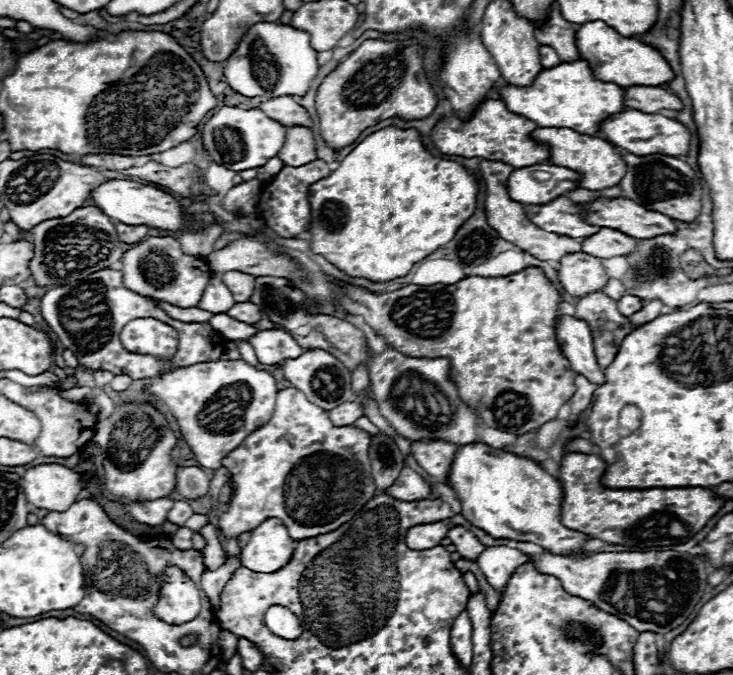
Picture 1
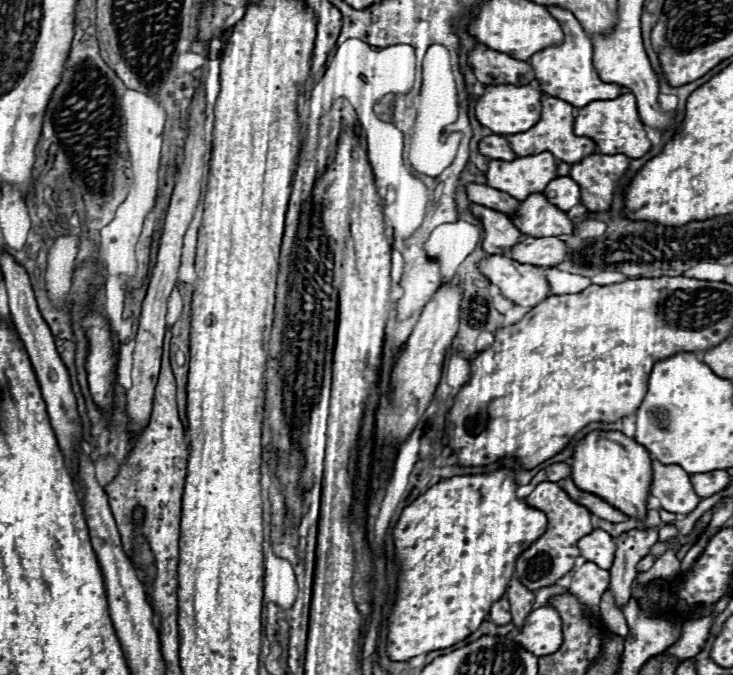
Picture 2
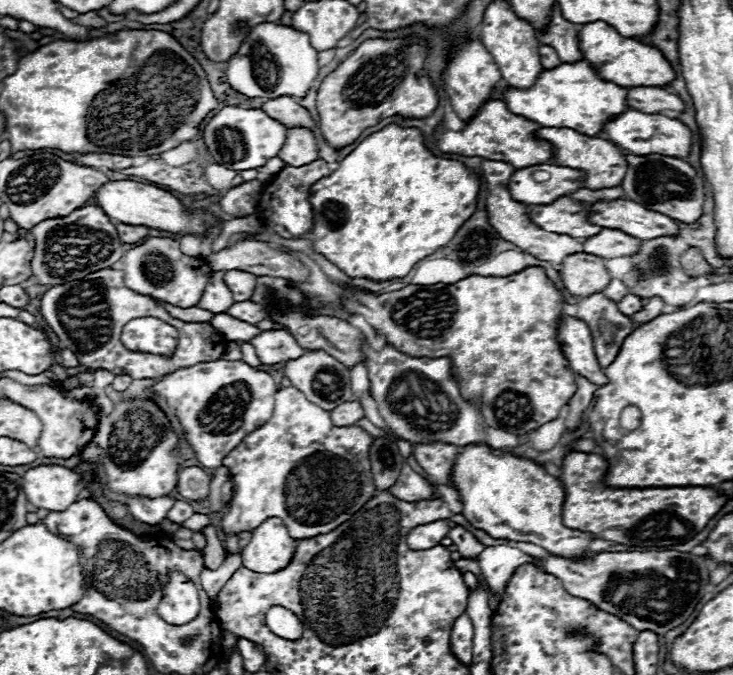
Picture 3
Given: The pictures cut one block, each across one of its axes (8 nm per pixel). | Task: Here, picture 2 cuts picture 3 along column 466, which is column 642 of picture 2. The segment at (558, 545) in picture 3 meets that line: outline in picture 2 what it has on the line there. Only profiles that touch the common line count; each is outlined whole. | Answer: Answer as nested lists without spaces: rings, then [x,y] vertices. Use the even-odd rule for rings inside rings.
[[[590,432],[574,448],[572,460],[572,480],[580,490],[604,498],[616,510],[632,518],[646,518],[646,498],[652,486],[652,458],[644,446],[622,432]]]

